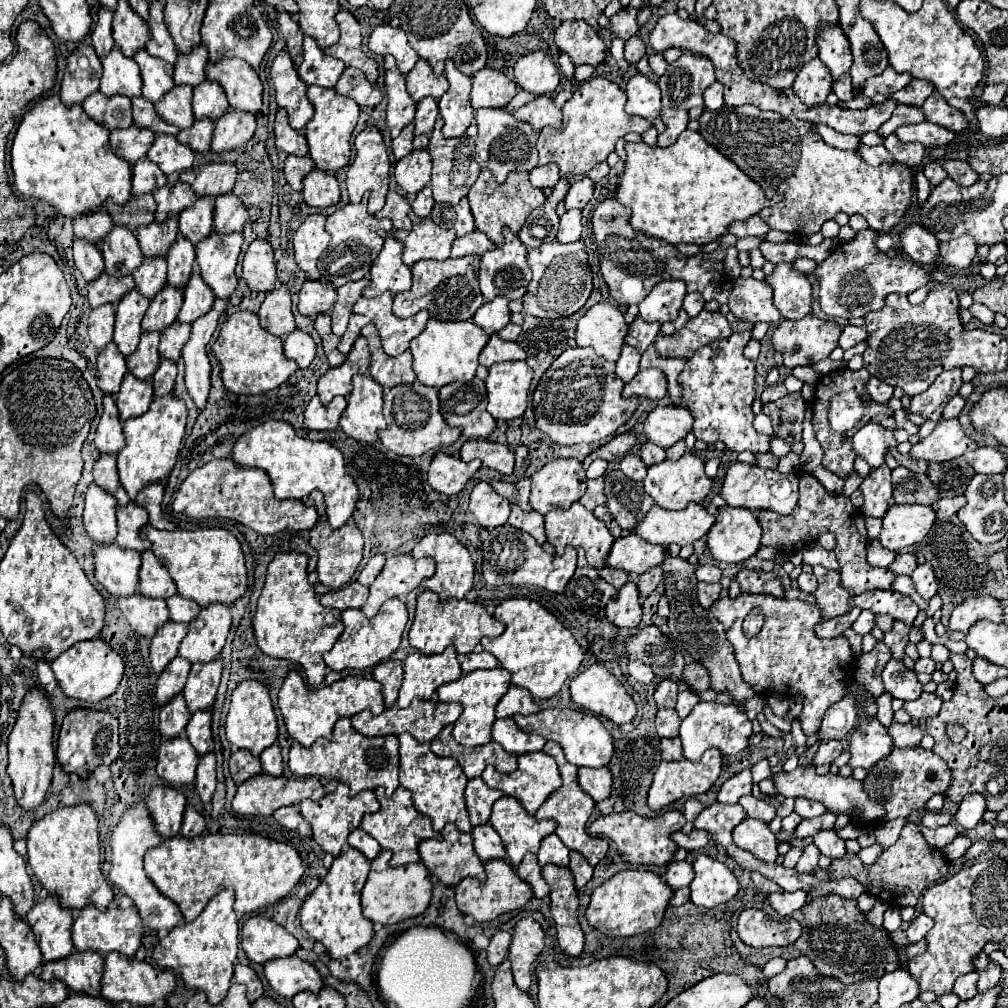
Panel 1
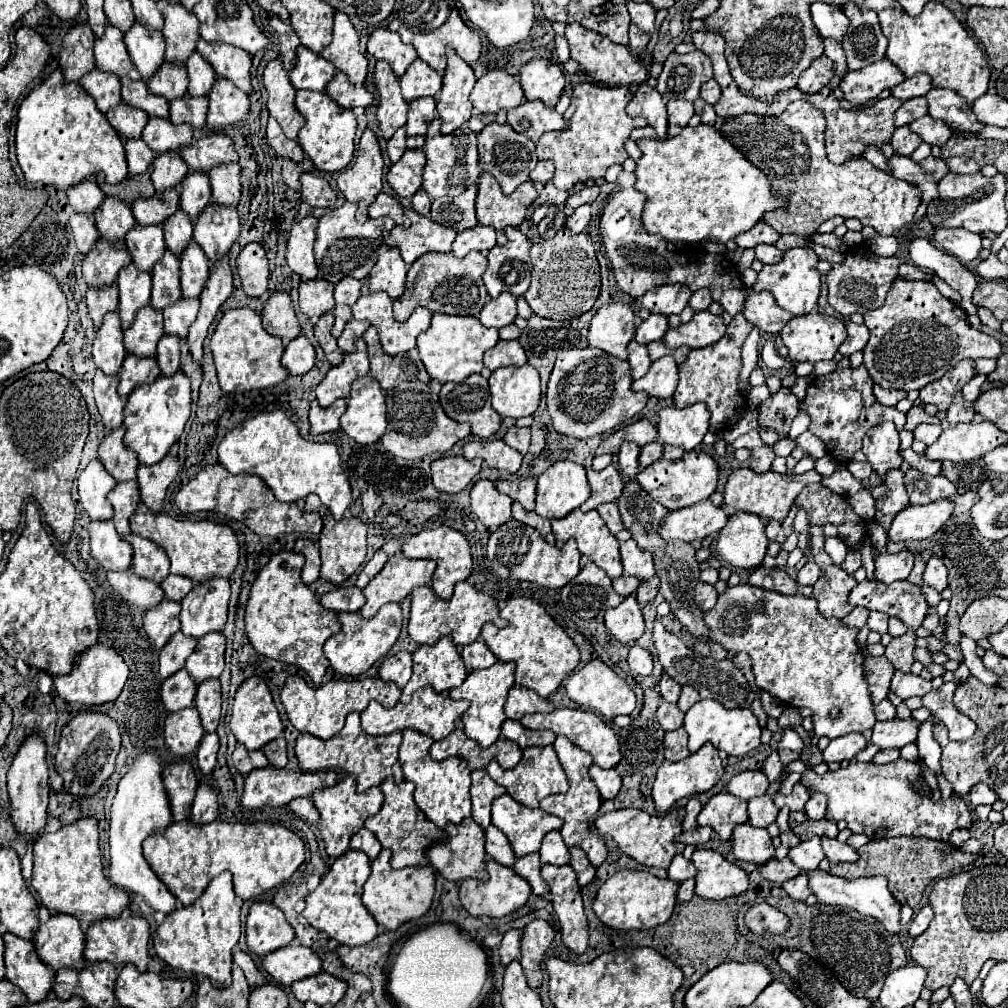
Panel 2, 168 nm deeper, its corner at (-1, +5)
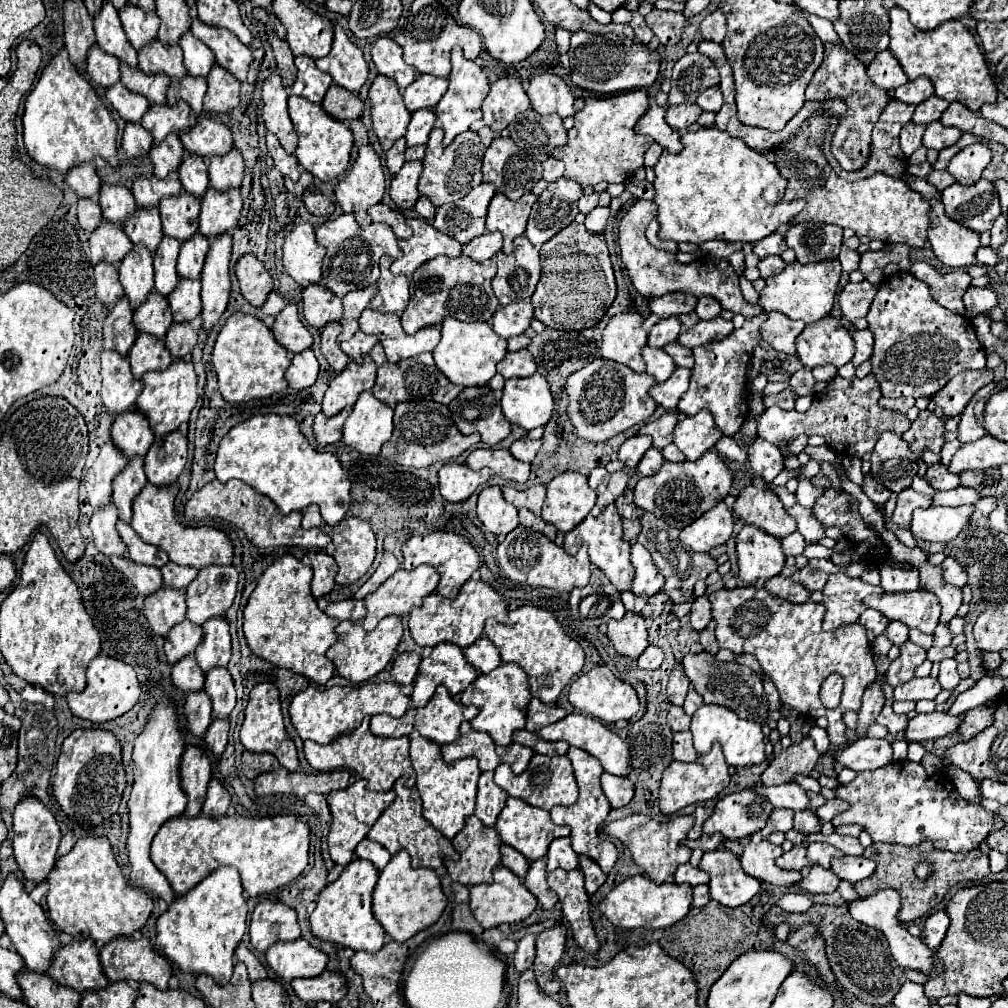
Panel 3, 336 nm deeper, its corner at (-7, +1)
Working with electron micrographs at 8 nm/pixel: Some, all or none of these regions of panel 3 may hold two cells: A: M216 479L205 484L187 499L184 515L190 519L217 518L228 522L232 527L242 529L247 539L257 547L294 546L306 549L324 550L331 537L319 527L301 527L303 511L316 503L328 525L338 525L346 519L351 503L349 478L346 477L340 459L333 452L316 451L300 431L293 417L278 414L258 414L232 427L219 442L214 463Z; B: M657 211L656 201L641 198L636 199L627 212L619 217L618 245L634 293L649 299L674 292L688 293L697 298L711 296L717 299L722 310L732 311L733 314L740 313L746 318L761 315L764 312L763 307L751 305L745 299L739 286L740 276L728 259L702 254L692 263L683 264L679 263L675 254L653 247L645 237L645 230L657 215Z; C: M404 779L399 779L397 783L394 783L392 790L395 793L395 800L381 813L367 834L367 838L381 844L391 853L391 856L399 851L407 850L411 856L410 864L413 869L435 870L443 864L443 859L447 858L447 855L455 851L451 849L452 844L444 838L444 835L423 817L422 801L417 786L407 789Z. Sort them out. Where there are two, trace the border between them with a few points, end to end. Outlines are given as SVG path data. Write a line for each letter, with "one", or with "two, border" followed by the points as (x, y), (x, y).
A: two, border (216, 479), (242, 480), (262, 494), (266, 494), (283, 514), (292, 510), (302, 511)
B: one
C: one

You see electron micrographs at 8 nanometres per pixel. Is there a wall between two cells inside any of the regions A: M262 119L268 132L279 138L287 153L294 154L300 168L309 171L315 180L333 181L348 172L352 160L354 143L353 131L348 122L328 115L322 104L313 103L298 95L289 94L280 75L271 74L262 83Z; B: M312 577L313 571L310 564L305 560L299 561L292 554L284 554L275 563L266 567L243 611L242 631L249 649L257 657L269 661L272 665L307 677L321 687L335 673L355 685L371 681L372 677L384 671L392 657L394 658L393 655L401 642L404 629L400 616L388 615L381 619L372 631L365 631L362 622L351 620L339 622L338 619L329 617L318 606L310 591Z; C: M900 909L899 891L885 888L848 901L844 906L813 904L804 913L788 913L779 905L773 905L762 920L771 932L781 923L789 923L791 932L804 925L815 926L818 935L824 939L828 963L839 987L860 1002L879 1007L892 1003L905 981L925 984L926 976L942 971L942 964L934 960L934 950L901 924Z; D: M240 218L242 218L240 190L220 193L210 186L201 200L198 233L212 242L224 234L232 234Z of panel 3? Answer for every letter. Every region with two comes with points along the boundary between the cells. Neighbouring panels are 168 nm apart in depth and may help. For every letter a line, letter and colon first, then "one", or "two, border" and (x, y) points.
A: two, border (290, 94), (287, 99), (288, 114), (298, 137), (294, 153)
B: two, border (340, 622), (335, 627), (336, 639), (328, 647), (325, 654), (332, 663), (335, 672)
C: two, border (845, 904), (855, 919), (882, 933), (890, 955), (900, 965), (926, 975)
D: one

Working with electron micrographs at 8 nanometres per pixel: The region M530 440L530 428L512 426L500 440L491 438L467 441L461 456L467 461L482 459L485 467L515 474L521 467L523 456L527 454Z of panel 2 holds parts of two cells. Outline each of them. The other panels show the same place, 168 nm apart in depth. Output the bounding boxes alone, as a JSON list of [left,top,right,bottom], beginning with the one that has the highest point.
[[501,426,530,456],[461,438,523,474]]

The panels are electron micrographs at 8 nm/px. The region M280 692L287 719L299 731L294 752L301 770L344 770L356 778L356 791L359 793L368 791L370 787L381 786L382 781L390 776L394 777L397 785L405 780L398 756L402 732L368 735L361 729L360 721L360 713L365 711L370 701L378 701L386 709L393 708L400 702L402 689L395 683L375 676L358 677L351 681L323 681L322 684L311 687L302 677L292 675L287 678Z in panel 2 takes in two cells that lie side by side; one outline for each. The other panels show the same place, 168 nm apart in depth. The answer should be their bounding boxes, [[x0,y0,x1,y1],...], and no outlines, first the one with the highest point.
[[281,675,402,740],[294,713,405,793]]

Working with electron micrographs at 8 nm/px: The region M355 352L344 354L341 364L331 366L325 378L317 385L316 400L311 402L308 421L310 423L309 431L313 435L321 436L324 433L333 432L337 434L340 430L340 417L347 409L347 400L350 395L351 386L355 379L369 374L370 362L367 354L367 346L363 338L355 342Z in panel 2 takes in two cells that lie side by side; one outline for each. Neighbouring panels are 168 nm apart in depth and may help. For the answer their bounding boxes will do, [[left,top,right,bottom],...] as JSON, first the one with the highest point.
[[316,338,369,407],[308,398,347,436]]

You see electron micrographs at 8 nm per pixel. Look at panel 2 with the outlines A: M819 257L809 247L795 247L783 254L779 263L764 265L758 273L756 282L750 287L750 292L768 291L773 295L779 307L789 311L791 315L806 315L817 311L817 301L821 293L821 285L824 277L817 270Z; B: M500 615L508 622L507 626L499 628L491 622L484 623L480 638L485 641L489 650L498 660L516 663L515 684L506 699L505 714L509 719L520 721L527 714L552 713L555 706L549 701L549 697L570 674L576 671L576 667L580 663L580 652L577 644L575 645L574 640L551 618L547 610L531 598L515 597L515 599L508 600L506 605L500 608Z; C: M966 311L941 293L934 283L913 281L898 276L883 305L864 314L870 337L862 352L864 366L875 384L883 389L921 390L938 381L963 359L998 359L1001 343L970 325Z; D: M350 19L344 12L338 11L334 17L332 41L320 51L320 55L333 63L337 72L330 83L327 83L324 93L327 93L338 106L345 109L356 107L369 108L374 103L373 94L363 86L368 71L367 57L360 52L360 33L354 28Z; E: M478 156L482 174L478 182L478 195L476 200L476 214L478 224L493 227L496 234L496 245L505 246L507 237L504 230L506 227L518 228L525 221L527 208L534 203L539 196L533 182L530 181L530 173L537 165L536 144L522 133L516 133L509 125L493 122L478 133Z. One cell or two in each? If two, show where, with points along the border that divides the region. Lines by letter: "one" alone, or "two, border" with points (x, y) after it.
A: one
B: two, border (515, 684), (527, 686), (538, 696), (548, 698)
C: one
D: two, border (337, 71), (342, 72), (353, 84), (362, 86)
E: two, border (482, 172), (488, 172), (496, 180), (504, 194), (508, 194), (521, 183), (529, 180)

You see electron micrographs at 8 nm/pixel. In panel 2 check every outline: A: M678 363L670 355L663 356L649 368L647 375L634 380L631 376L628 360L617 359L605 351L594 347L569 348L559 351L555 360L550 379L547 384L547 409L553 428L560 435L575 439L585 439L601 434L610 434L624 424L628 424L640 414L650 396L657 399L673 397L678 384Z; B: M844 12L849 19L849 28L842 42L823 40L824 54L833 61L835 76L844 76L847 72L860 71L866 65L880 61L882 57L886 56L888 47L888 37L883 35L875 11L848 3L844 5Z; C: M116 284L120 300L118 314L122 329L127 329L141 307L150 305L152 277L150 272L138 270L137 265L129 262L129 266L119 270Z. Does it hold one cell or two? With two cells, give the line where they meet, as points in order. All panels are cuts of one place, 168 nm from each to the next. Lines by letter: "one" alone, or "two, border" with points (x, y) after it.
A: two, border (634, 380), (631, 384), (634, 390), (643, 390), (650, 395)
B: two, border (842, 42), (841, 45), (848, 71)
C: one

